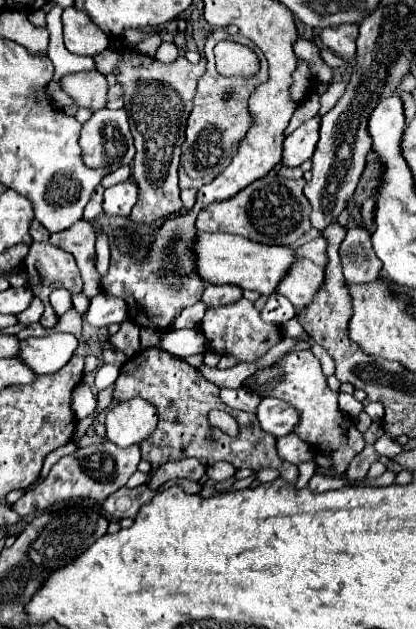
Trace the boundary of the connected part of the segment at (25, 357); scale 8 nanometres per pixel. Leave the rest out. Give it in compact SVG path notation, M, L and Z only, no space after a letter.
M53 333L41 339L19 341L17 359L21 359L33 373L45 375L59 371L71 355L75 355L79 341L71 333Z

